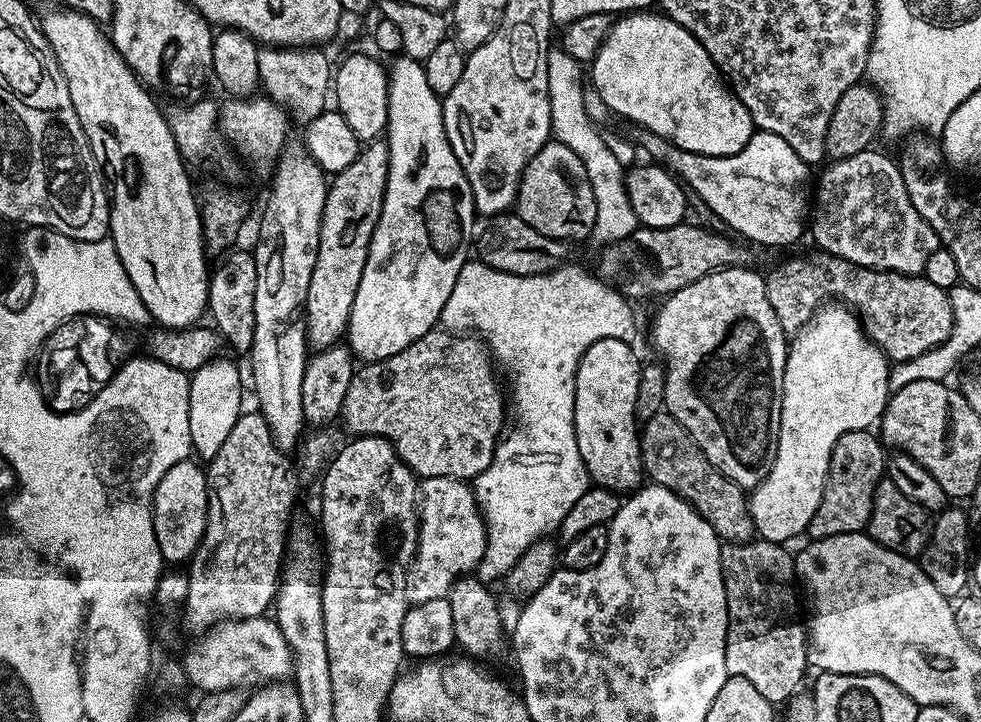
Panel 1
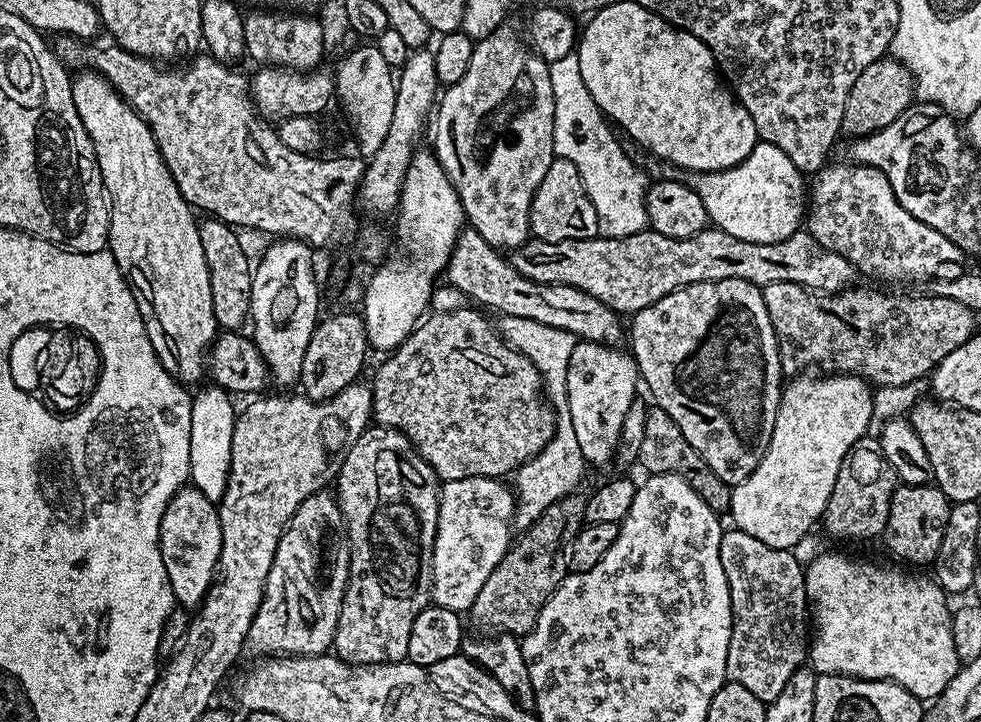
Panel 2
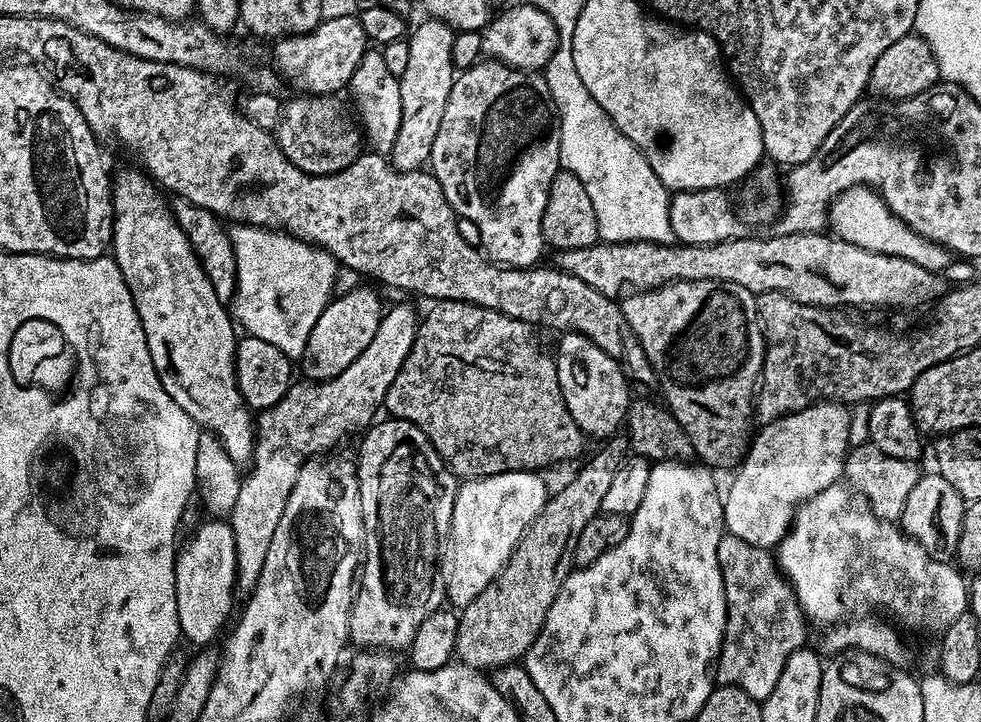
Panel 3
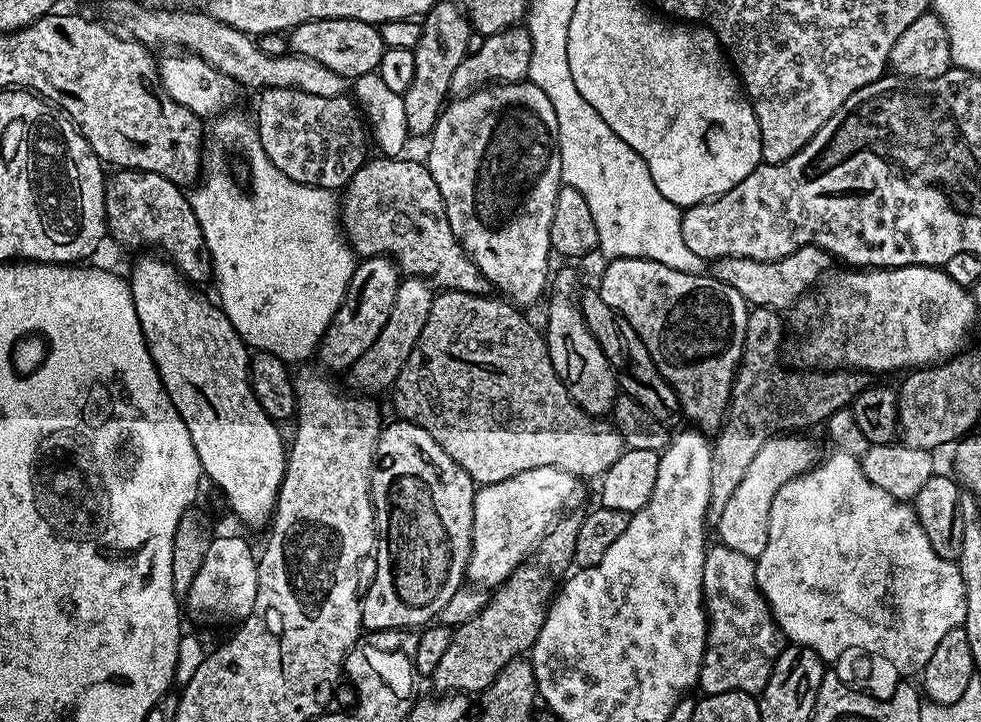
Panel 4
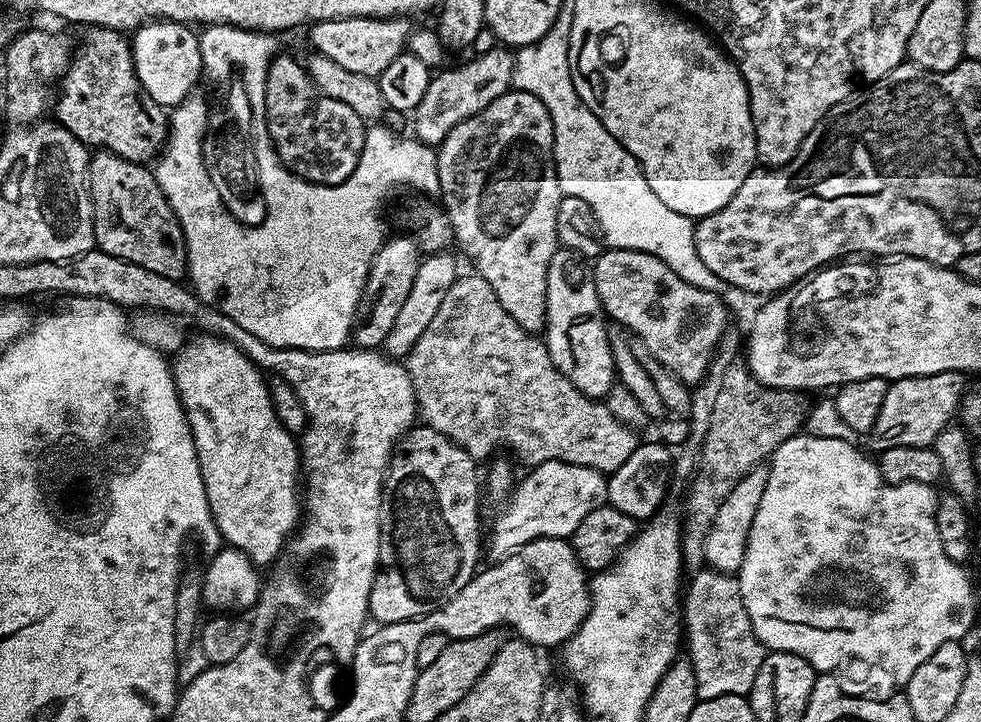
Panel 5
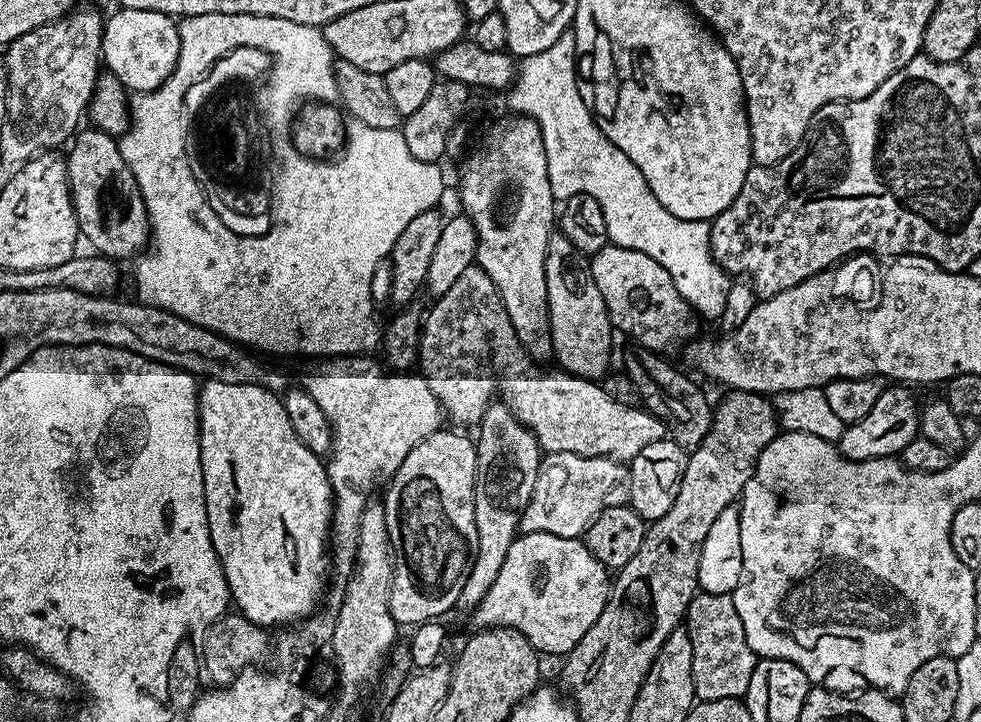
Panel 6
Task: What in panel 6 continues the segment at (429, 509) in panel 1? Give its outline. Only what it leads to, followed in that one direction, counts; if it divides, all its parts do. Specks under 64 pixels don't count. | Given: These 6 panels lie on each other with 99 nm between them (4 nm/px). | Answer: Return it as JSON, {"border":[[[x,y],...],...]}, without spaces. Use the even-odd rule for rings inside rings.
{"border":[[[549,452],[540,461],[534,494],[520,519],[520,532],[545,532],[562,538],[580,538],[602,514],[615,504],[628,504],[628,469],[619,460],[590,458],[569,452]]]}

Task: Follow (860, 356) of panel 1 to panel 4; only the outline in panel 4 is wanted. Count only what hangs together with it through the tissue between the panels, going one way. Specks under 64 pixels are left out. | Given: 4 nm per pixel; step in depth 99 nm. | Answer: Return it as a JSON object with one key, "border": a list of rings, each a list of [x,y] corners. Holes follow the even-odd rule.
{"border":[[[781,434],[771,436],[758,450],[754,462],[746,466],[746,474],[742,482],[734,490],[730,502],[726,502],[726,510],[722,510],[722,518],[718,525],[719,543],[730,546],[730,550],[738,550],[738,554],[758,557],[762,550],[766,550],[766,534],[768,533],[768,519],[770,518],[770,502],[774,502],[774,494],[786,486],[795,476],[801,476],[815,468],[818,463],[816,444],[808,434]]]}

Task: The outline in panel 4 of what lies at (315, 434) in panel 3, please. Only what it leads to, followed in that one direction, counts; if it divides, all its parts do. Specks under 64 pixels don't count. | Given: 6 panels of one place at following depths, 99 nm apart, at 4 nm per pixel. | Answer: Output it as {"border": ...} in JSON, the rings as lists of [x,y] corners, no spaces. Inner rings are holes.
{"border":[[[419,278],[401,279],[400,289],[394,298],[394,310],[390,310],[390,318],[386,326],[382,326],[382,334],[374,338],[374,346],[370,346],[370,350],[366,350],[366,354],[362,354],[362,358],[358,358],[358,362],[351,366],[352,380],[360,387],[357,389],[368,394],[387,393],[395,385],[398,374],[402,374],[402,366],[406,366],[406,358],[410,358],[410,350],[414,350],[420,340],[422,326],[426,326],[430,318],[433,299],[434,288],[428,281]]]}

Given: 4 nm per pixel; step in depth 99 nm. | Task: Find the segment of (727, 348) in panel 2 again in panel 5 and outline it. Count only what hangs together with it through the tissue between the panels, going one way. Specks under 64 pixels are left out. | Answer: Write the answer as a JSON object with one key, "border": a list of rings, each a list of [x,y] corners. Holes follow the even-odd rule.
{"border":[[[608,248],[595,257],[591,269],[605,317],[641,340],[646,350],[683,384],[699,384],[720,339],[730,328],[723,295],[690,286],[690,282],[678,278],[666,262],[638,250]]]}

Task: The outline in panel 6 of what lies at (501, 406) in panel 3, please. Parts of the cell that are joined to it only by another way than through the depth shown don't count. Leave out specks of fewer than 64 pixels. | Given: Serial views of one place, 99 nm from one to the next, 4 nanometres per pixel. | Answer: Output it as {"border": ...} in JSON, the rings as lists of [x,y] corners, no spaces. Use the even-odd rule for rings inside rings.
{"border":[[[478,266],[466,269],[465,272],[457,280],[454,286],[450,286],[450,290],[446,290],[446,294],[435,297],[433,306],[422,320],[422,331],[420,334],[420,354],[418,357],[418,368],[422,373],[424,380],[430,386],[430,390],[434,390],[434,398],[438,398],[438,402],[444,407],[447,419],[452,420],[453,425],[464,426],[460,424],[479,425],[482,414],[488,409],[488,405],[493,403],[496,388],[501,392],[502,402],[508,407],[518,418],[518,422],[522,422],[536,436],[536,440],[540,444],[541,449],[545,453],[549,452],[569,452],[570,454],[578,454],[579,456],[589,456],[590,458],[598,458],[605,456],[611,460],[619,460],[621,462],[630,462],[634,458],[634,454],[638,454],[638,450],[642,450],[645,446],[650,446],[650,442],[658,442],[665,439],[666,425],[664,421],[659,420],[654,413],[648,411],[643,406],[622,406],[620,402],[614,402],[614,398],[606,395],[606,390],[597,381],[585,380],[582,376],[574,376],[563,370],[555,370],[556,372],[543,372],[541,365],[533,360],[532,356],[522,346],[522,342],[518,342],[518,334],[514,334],[514,326],[510,326],[510,314],[506,314],[506,306],[502,302],[502,298],[498,294],[498,290],[494,286],[494,282],[490,282],[490,274],[486,274],[486,270],[482,270]]]}

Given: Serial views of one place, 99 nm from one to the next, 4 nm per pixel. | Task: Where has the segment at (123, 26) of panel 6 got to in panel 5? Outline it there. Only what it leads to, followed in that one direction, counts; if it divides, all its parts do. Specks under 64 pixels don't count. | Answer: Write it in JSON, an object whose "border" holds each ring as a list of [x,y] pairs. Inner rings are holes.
{"border":[[[154,20],[131,33],[132,61],[138,82],[161,106],[175,106],[202,80],[202,54],[199,35],[189,25],[173,20]]]}

